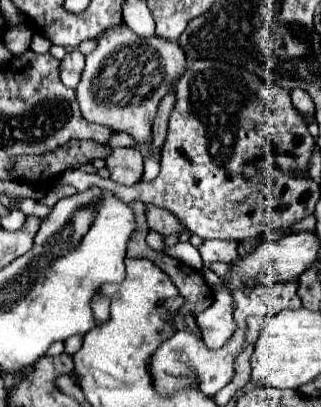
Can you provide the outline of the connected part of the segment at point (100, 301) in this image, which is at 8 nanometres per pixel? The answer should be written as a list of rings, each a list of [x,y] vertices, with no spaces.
[[[96,293],[94,295],[94,319],[96,323],[104,323],[108,321],[108,315],[110,315],[110,299],[102,293]]]

